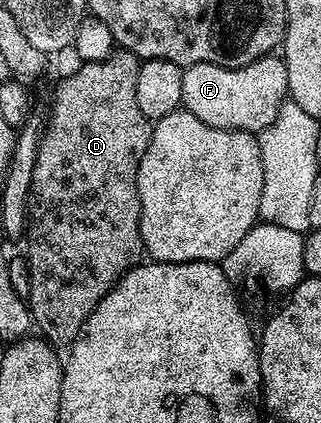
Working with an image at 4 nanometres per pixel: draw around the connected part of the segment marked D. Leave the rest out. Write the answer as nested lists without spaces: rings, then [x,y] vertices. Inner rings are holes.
[[[116,51],[102,62],[83,62],[76,72],[71,72],[55,90],[55,102],[51,106],[51,122],[42,129],[42,137],[37,150],[37,162],[33,169],[32,186],[29,205],[29,223],[26,225],[25,243],[27,252],[25,259],[29,266],[29,294],[25,297],[31,307],[31,318],[34,327],[39,328],[38,335],[52,346],[70,346],[83,324],[93,314],[93,310],[105,294],[125,275],[129,269],[136,268],[144,259],[143,239],[139,233],[141,222],[141,198],[137,194],[137,166],[141,166],[141,158],[151,141],[152,121],[141,114],[137,107],[137,70],[141,61],[132,52]]]

